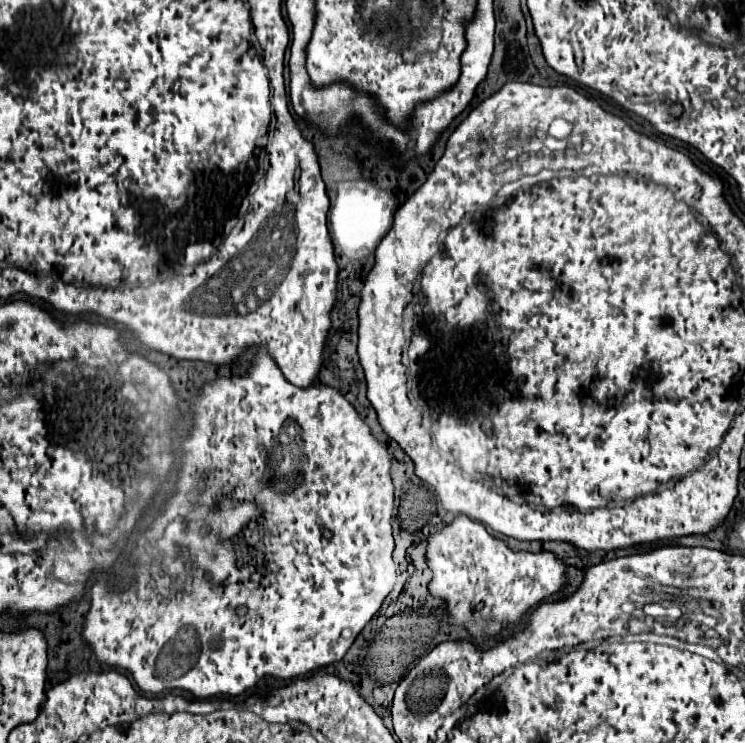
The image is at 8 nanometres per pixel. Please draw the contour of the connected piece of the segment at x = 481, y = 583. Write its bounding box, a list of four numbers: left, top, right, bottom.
[427,517,567,641]

